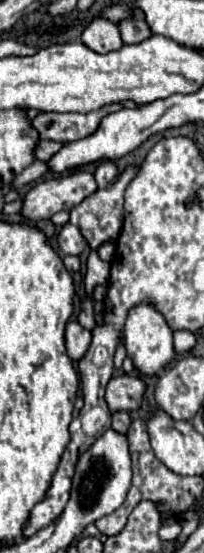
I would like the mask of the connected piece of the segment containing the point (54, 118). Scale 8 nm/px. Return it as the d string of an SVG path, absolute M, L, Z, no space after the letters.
M121 104L103 106L101 110L89 112L89 114L45 112L45 114L39 114L33 118L33 126L37 128L37 132L41 134L43 140L51 138L51 140L59 140L59 142L75 142L75 140L95 134L103 116L117 112L119 108L121 108Z

